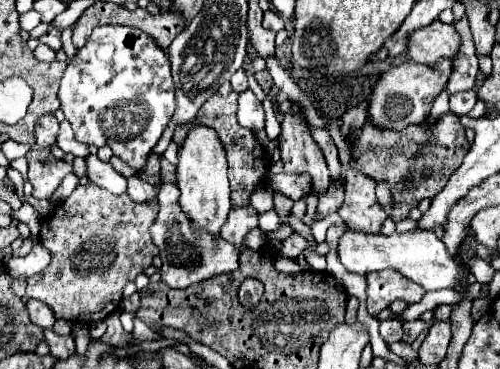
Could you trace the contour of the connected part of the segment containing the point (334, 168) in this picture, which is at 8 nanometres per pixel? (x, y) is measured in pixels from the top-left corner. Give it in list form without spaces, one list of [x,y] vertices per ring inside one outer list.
[[[308,125],[308,131],[312,133],[314,141],[320,145],[320,149],[322,149],[322,153],[326,157],[330,175],[332,177],[338,177],[342,173],[342,169],[340,169],[340,161],[338,161],[338,149],[336,149],[330,133],[326,129],[322,129],[322,127],[312,127],[312,125]]]

